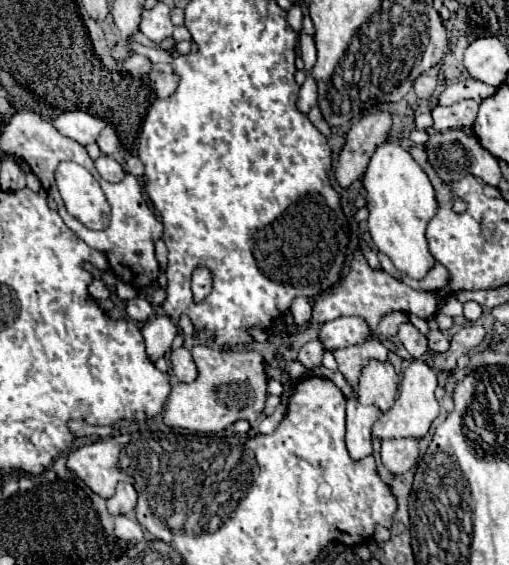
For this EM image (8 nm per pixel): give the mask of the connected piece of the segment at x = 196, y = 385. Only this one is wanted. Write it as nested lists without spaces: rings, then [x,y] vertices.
[[[195,345],[191,349],[199,377],[193,383],[177,383],[165,403],[165,425],[199,433],[219,433],[239,419],[255,421],[265,407],[267,377],[263,357],[253,349],[219,349]]]

